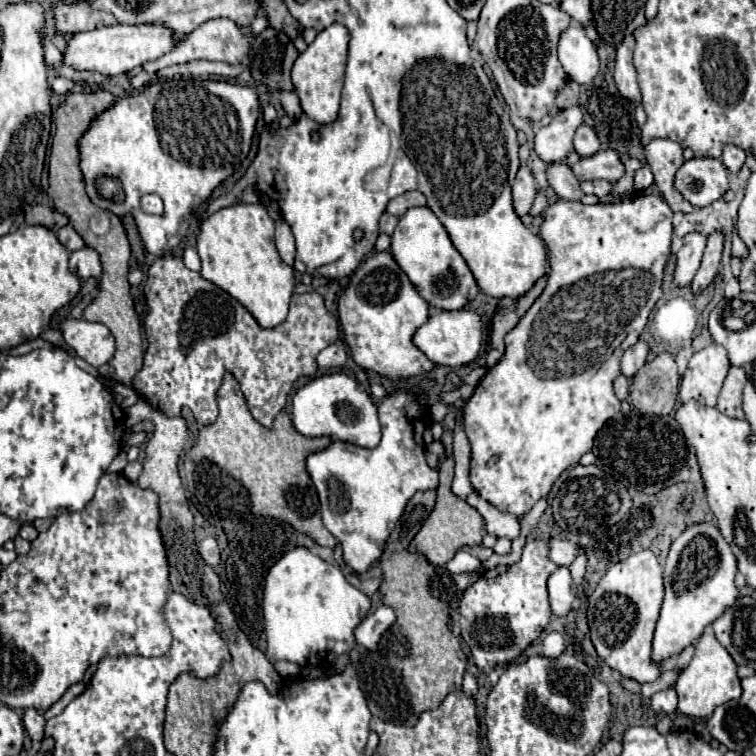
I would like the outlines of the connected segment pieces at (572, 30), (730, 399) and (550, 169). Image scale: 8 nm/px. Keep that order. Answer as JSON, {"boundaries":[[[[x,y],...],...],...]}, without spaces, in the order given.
{"boundaries":[[[[571,24],[561,32],[557,52],[563,70],[577,84],[589,84],[597,76],[599,56],[595,44],[577,24]]],[[[731,366],[729,368],[729,374],[725,378],[725,384],[721,388],[721,394],[719,394],[719,402],[717,402],[717,408],[721,412],[725,412],[727,416],[733,416],[733,418],[743,418],[743,408],[741,408],[741,394],[743,394],[743,386],[745,386],[745,370],[743,368],[737,368],[737,366]]],[[[551,162],[551,164],[547,164],[545,172],[547,172],[549,186],[555,190],[555,194],[559,198],[563,198],[563,200],[579,200],[581,198],[579,180],[567,162]]]]}

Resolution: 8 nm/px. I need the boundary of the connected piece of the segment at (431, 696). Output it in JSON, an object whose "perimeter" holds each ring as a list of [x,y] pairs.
{"perimeter":[[[435,490],[417,492],[407,502],[403,516],[389,534],[385,550],[377,560],[377,566],[383,572],[379,594],[381,602],[395,610],[397,620],[383,634],[379,650],[361,650],[357,662],[353,660],[361,690],[369,700],[369,710],[373,712],[373,716],[381,718],[383,722],[403,726],[415,724],[419,712],[437,708],[437,704],[441,704],[441,700],[449,692],[461,690],[461,678],[465,674],[465,654],[461,650],[459,638],[449,632],[447,620],[449,612],[459,606],[465,588],[479,578],[475,572],[451,574],[445,568],[437,570],[437,566],[429,566],[423,556],[407,552],[409,542],[433,510],[433,504]]]}

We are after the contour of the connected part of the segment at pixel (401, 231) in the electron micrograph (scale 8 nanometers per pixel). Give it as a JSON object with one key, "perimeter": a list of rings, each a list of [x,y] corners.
{"perimeter":[[[425,206],[425,208],[409,208],[401,218],[391,234],[391,256],[399,264],[399,268],[407,274],[415,290],[431,308],[441,310],[461,310],[465,308],[479,292],[477,282],[457,252],[453,242],[449,240],[447,230],[439,222],[439,218]]]}

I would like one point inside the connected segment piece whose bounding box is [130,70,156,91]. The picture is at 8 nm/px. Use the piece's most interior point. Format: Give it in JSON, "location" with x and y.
{"location":[140,80]}

